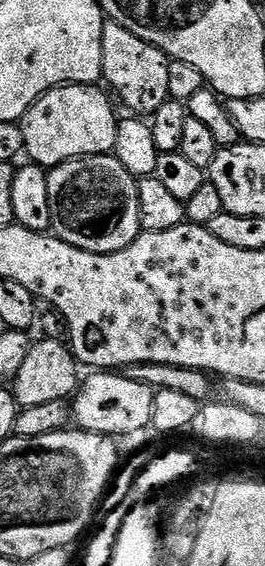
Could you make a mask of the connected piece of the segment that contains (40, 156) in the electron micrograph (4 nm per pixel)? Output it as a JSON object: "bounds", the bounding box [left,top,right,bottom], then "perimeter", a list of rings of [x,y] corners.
{"bounds":[20,84,120,168],"perimeter":[[[71,84],[49,90],[35,100],[30,105],[30,110],[20,119],[26,145],[25,157],[33,165],[53,168],[59,166],[61,162],[71,162],[73,158],[88,158],[92,154],[110,154],[116,144],[116,132],[120,121],[119,115],[114,115],[113,105],[115,106],[115,103],[111,95],[98,84]]]}

